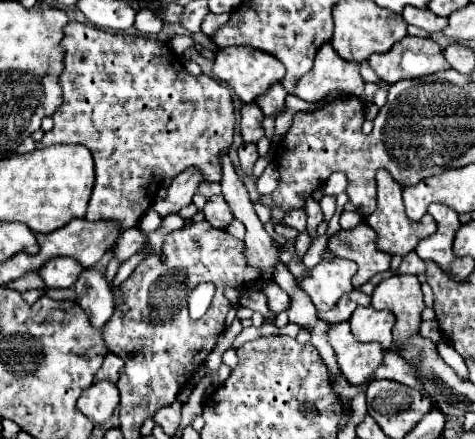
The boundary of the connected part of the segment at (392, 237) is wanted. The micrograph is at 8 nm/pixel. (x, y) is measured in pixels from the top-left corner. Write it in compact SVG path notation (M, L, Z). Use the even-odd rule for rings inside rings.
M377 171L377 211L371 213L365 223L369 227L373 227L379 235L379 249L389 253L389 255L407 255L411 253L417 243L429 235L435 233L435 221L431 215L425 215L421 221L409 221L409 217L405 215L403 209L403 199L401 199L401 187L393 181L393 177L389 177L387 171Z

